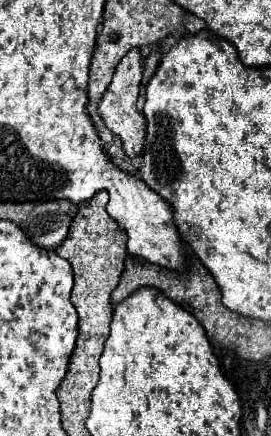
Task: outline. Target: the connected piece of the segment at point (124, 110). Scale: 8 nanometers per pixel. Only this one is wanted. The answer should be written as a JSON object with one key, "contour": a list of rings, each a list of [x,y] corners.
{"contour":[[[134,48],[120,60],[120,64],[116,68],[116,74],[112,78],[112,84],[104,92],[104,96],[100,100],[100,108],[98,108],[100,110],[98,114],[104,122],[104,126],[122,138],[122,148],[124,148],[128,158],[136,158],[142,152],[142,140],[144,140],[144,134],[146,134],[144,116],[136,108],[140,80],[142,80],[142,54],[140,54],[138,48]]]}

